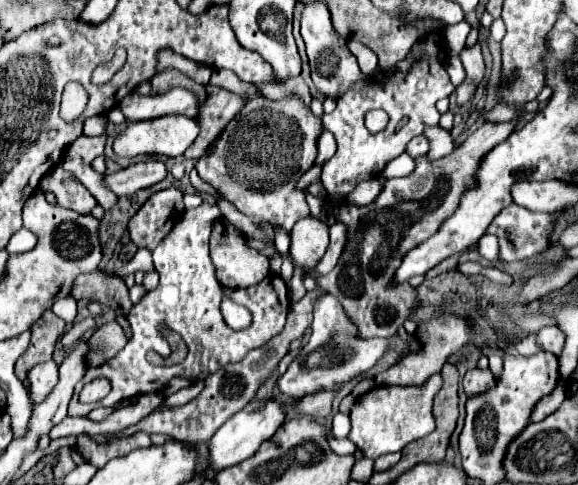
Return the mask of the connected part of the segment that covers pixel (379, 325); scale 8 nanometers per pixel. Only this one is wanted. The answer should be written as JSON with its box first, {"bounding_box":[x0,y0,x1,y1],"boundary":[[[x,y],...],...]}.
{"bounding_box":[316,120,516,338],"boundary":[[[516,120],[506,124],[484,124],[450,156],[436,162],[428,162],[424,156],[416,158],[416,170],[406,178],[390,178],[376,202],[368,206],[342,204],[334,208],[334,216],[350,226],[350,242],[338,262],[340,266],[316,282],[330,294],[336,294],[344,314],[348,314],[352,324],[356,324],[358,332],[378,332],[378,336],[384,338],[396,336],[398,328],[402,328],[410,314],[416,312],[420,300],[414,286],[400,284],[390,288],[402,256],[436,232],[442,220],[454,212],[460,194],[468,182],[474,180],[480,158],[506,140],[514,130],[514,124]]]}

